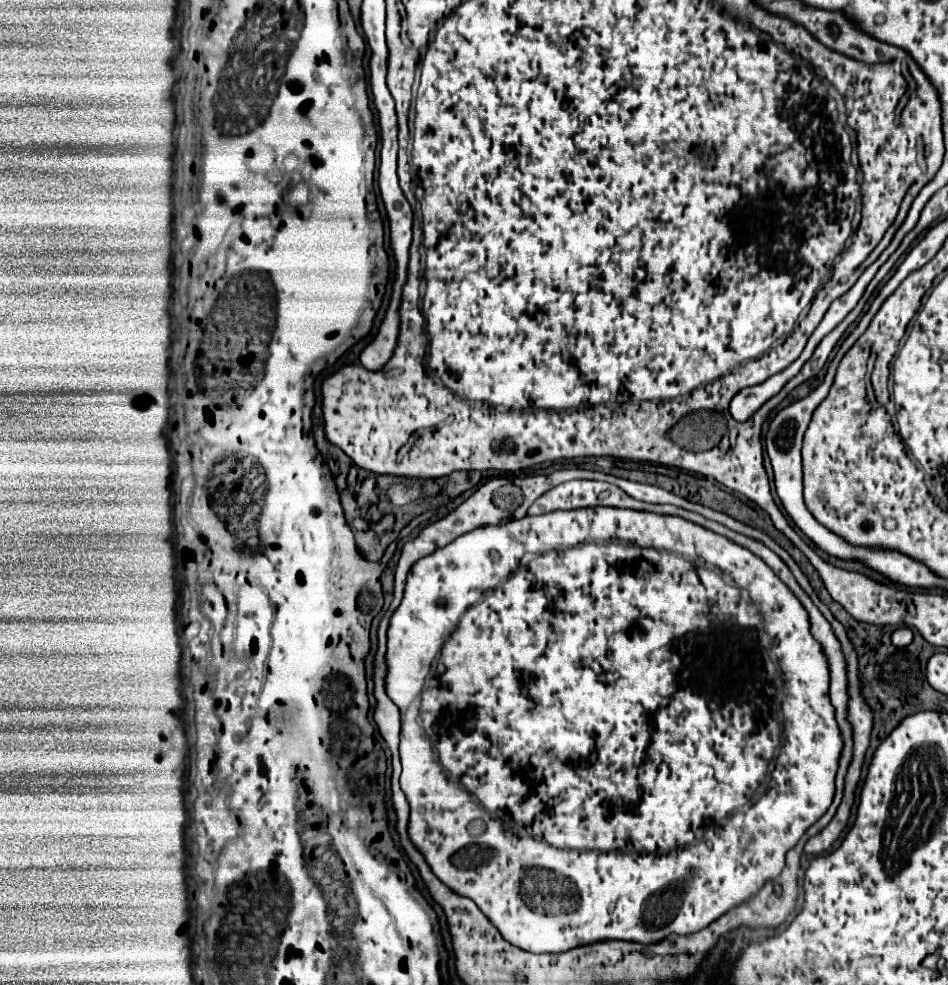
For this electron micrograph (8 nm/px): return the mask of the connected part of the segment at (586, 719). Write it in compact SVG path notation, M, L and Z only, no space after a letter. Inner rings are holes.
M594 506L594 508L580 508L580 510L556 510L556 512L548 512L548 514L540 514L540 516L524 516L524 518L520 518L520 520L510 520L510 522L506 522L506 524L498 524L498 526L478 526L478 528L476 528L476 530L472 530L472 532L470 532L470 534L464 534L464 536L462 536L462 538L456 538L456 540L454 540L454 542L450 542L450 544L448 544L448 546L444 546L444 548L440 548L440 550L436 550L436 552L432 552L432 554L428 554L428 556L424 556L424 558L420 558L420 560L418 560L418 562L416 562L416 564L414 564L414 566L412 566L412 570L410 570L410 574L408 574L408 580L406 580L406 590L404 590L404 598L402 598L402 602L400 602L400 606L398 606L398 608L396 608L396 612L394 612L394 614L392 614L392 618L390 618L390 626L388 626L388 652L386 652L386 678L384 678L384 680L386 680L386 694L388 694L388 696L390 696L390 700L392 700L392 702L394 702L394 704L396 704L396 706L398 706L398 708L399 708L399 709L400 709L400 712L401 712L401 725L402 725L402 717L403 717L403 714L404 714L404 713L405 713L405 712L406 712L406 711L407 711L407 709L408 709L408 708L409 708L409 707L410 707L410 706L411 706L411 704L410 704L410 702L412 702L412 700L414 700L414 696L416 696L416 694L420 694L420 698L422 698L422 704L420 704L420 714L418 714L418 724L420 724L420 728L422 728L422 730L424 730L424 735L423 735L423 734L422 734L422 733L421 733L421 734L419 734L419 731L417 731L417 729L415 729L415 728L409 728L409 736L406 736L406 735L404 735L404 733L403 733L403 731L401 731L401 732L400 732L400 744L399 744L399 753L400 753L400 761L401 761L401 765L402 765L402 774L400 774L400 788L402 788L402 792L404 792L404 796L406 796L406 800L408 800L408 804L410 804L410 820L408 820L408 838L410 838L410 842L412 842L412 844L414 844L414 848L416 848L416 850L418 850L418 852L420 852L420 854L422 854L422 856L424 856L424 860L426 860L426 862L428 862L428 866L430 866L430 868L432 868L432 872L434 872L434 874L436 874L436 876L438 876L438 878L440 878L440 880L442 880L442 882L444 882L444 884L446 884L446 886L448 886L448 888L450 888L450 890L454 890L454 892L456 892L456 894L458 894L458 896L464 896L464 898L470 898L470 900L472 900L472 902L474 902L474 904L476 904L476 906L478 906L478 908L480 908L480 912L482 912L482 914L484 914L484 916L486 916L486 918L488 918L488 920L490 920L490 922L492 922L492 924L494 924L494 926L496 926L496 928L498 928L498 930L500 930L500 934L502 934L502 938L504 938L504 940L506 940L506 942L510 942L510 944L512 944L512 946L516 946L516 948L522 948L522 950L526 950L526 952L538 952L538 954L540 954L540 952L546 952L546 954L560 954L560 952L568 952L568 950L572 950L572 948L578 948L578 946L590 946L590 944L596 944L596 942L602 942L602 940L626 940L626 942L638 942L638 944L658 944L658 942L662 942L662 940L664 940L664 938L668 938L668 936L670 936L670 934L694 934L694 932L700 932L700 930L704 930L704 928L706 928L706 926L710 926L710 924L712 924L712 922L714 922L714 920L716 920L716 918L720 918L720 916L722 916L722 914L726 914L726 912L728 912L728 910L732 910L732 908L736 908L736 906L740 906L740 904L744 904L744 902L748 902L748 900L752 900L752 898L754 898L754 896L756 896L756 894L758 894L758 892L760 892L760 890L762 890L762 886L764 886L764 884L766 884L766 882L772 882L772 880L776 880L776 878L778 878L778 876L780 876L780 872L782 872L782 868L784 868L784 856L786 856L786 852L788 852L788 850L792 850L792 846L796 846L796 842L798 842L798 840L800 840L800 838L802 838L802 834L804 834L804 832L806 832L806 830L808 830L808 828L810 828L810 826L812 826L812 824L814 824L814 822L816 822L816 818L820 818L820 816L824 816L824 812L826 812L826 810L828 810L828 806L830 806L830 804L832 804L832 798L834 798L834 778L836 778L836 770L838 770L838 760L840 760L840 754L842 754L842 748L844 748L844 742L842 742L842 736L840 736L840 728L838 728L838 722L836 722L836 718L834 718L834 706L832 706L832 702L830 702L830 698L828 698L828 690L830 690L830 668L828 668L828 658L826 658L826 654L824 654L824 648L822 648L822 644L820 644L820 642L818 642L818 640L816 640L816 638L814 638L814 636L812 636L812 632L810 632L810 618L808 618L808 612L806 612L806 610L804 610L804 606L802 606L802 604L800 604L800 600L798 600L798 598L796 598L796 596L794 596L794 594L792 594L792 590L788 590L788 586L784 586L784 582L782 582L782 580L780 580L780 578L778 578L778 576L776 576L776 574L774 574L774 570L772 570L772 568L768 568L768 566L766 566L766 564L764 564L764 562L762 562L762 560L760 560L760 558L758 558L758 556L756 556L756 554L752 554L752 552L750 552L750 550L748 550L748 548L744 548L744 546L736 546L736 542L732 542L732 540L728 540L728 538L726 538L726 536L720 536L720 534L716 534L716 532L712 532L712 530L708 530L708 528L704 528L704 526L698 526L698 524L694 524L694 522L690 522L690 520L684 520L684 518L680 518L680 516L668 516L668 514L654 514L654 512L642 512L642 510L620 510L620 508L612 508L612 506ZM548 546L570 546L570 548L560 548L560 550L548 550ZM526 552L536 552L536 554L532 554L532 560L530 560L530 562L526 562L526 564L524 564L524 568L522 568L522 572L514 572L514 570L512 570L512 566L516 566L516 562L518 562L518 566L520 566L520 558L522 558L522 556L524 556L524 554L526 554ZM434 656L436 656L436 662L438 662L438 664L436 664L436 668L434 668L434 672L432 672L432 678L428 678L428 686L426 686L426 688L424 688L424 678L426 678L426 676L428 676L428 672L430 672L430 664L432 664L432 660L434 660ZM766 668L780 668L780 670L782 670L782 672L784 672L784 688L786 688L786 694L788 694L788 696L786 696L786 702L784 702L784 704L782 704L782 706L778 706L778 700L776 700L776 698L768 698L768 696L766 696L766 694L764 694L764 690L762 690L762 672L768 672L768 670L766 670ZM784 750L792 750L792 762L788 762L788 758L784 758ZM448 778L452 778L452 782L456 782L456 784L460 784L460 786L462 786L462 788L466 788L466 790L468 790L468 792L470 792L470 794L472 794L472 796L474 796L474 798L476 798L476 800L478 800L478 802L480 802L480 804L482 804L482 806L484 806L484 808L486 808L486 810L480 810L480 806L476 806L476 802L472 802L472 798L468 798L468 794L464 794L464 790L460 790L460 786L456 786L456 784L452 784L452 782L450 782L450 780L448 780ZM764 786L766 786L766 790L764 790L764 792L762 792L762 796L760 796L760 798L758 798L758 800L756 800L756 802L754 802L754 804L750 804L750 810L736 810L736 808L744 808L744 806L746 806L746 804L748 804L748 802L752 802L752 798L754 798L754 796L756 796L756 794L758 794L758 792L760 792L760 790L762 790L762 788L764 788ZM474 820L482 820L482 822L484 822L484 824L486 824L486 830L484 830L484 832L480 832L480 834L474 834L474 832L470 832L470 822L474 822ZM534 840L544 840L544 842L546 842L546 844L548 844L548 846L554 846L554 848L558 848L558 850L576 850L576 852L598 852L598 856L600 856L600 854L602 854L602 856L600 856L600 860L598 860L598 858L596 858L596 862L570 862L570 864L568 864L568 862L538 862L538 858L530 858L530 860L528 860L528 858L526 858L526 860L520 860L520 854L522 854L522 850L520 850L520 846L532 846L532 844L536 844L536 842L534 842Z

